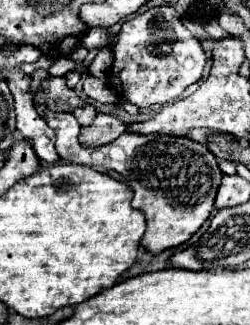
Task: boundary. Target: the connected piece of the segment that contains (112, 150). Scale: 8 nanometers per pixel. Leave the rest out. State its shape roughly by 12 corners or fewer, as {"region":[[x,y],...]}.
{"region":[[43,112],[57,152],[121,174],[151,254],[187,242],[221,182],[199,142],[121,134],[85,148],[73,114]]}

